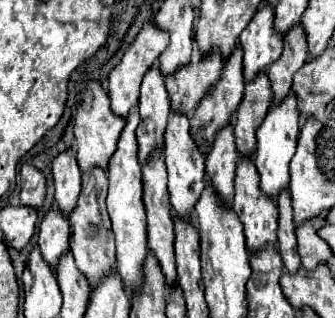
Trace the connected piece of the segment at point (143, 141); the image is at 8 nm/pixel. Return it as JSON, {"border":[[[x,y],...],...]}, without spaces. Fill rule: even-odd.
{"border":[[[153,65],[143,77],[139,95],[139,115],[141,123],[137,127],[139,141],[139,163],[143,165],[153,149],[163,149],[163,133],[167,117],[171,113],[169,95],[161,77],[159,65]]]}

